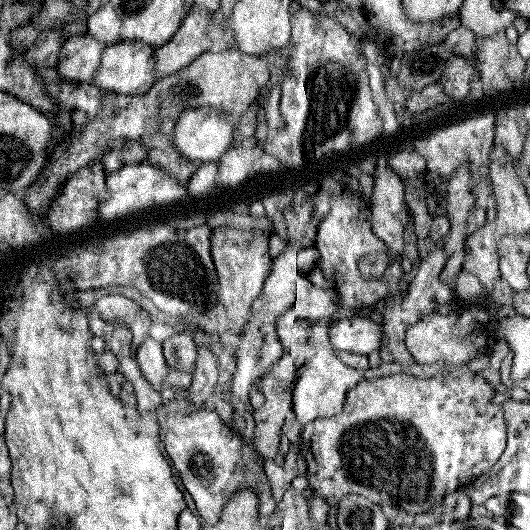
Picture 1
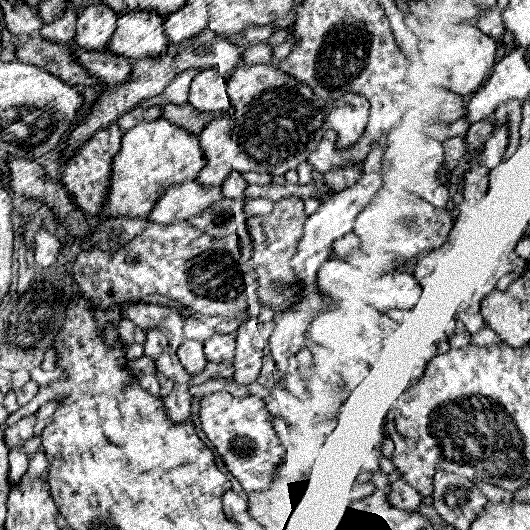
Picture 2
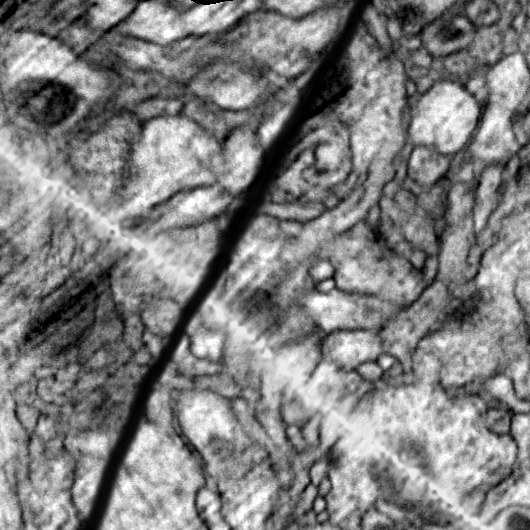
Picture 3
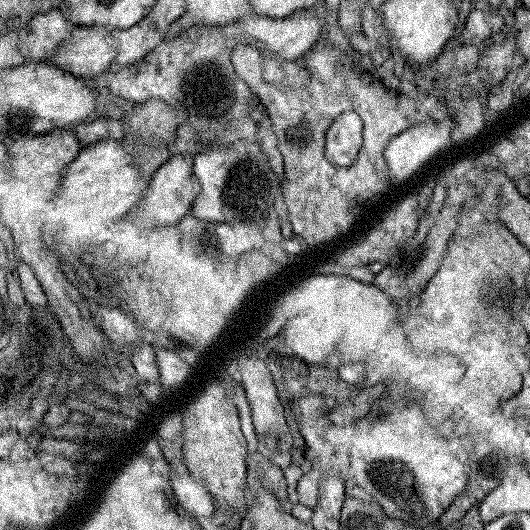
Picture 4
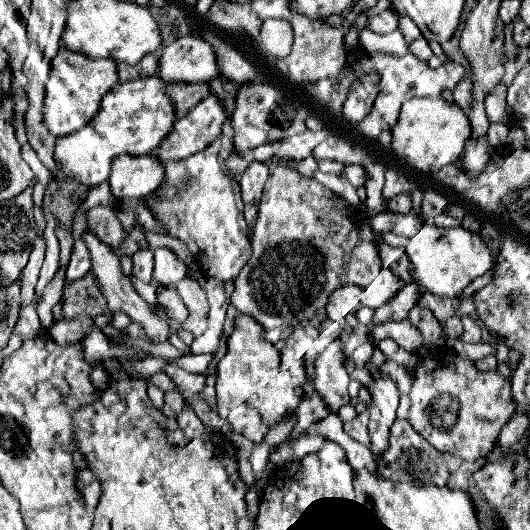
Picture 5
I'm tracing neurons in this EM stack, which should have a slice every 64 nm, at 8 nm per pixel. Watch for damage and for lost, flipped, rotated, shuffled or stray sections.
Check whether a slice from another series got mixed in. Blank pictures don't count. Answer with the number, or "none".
none

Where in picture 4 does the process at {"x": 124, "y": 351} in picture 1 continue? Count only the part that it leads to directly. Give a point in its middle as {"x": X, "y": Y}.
{"x": 145, "y": 361}

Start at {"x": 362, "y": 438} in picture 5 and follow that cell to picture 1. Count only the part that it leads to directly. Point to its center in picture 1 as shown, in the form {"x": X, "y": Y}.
{"x": 405, "y": 441}

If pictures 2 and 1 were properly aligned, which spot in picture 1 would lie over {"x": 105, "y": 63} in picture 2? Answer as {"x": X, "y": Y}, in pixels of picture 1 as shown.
{"x": 86, "y": 97}

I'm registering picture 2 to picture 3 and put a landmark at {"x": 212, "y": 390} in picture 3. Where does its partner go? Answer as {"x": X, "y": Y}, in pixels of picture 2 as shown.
{"x": 227, "y": 390}

